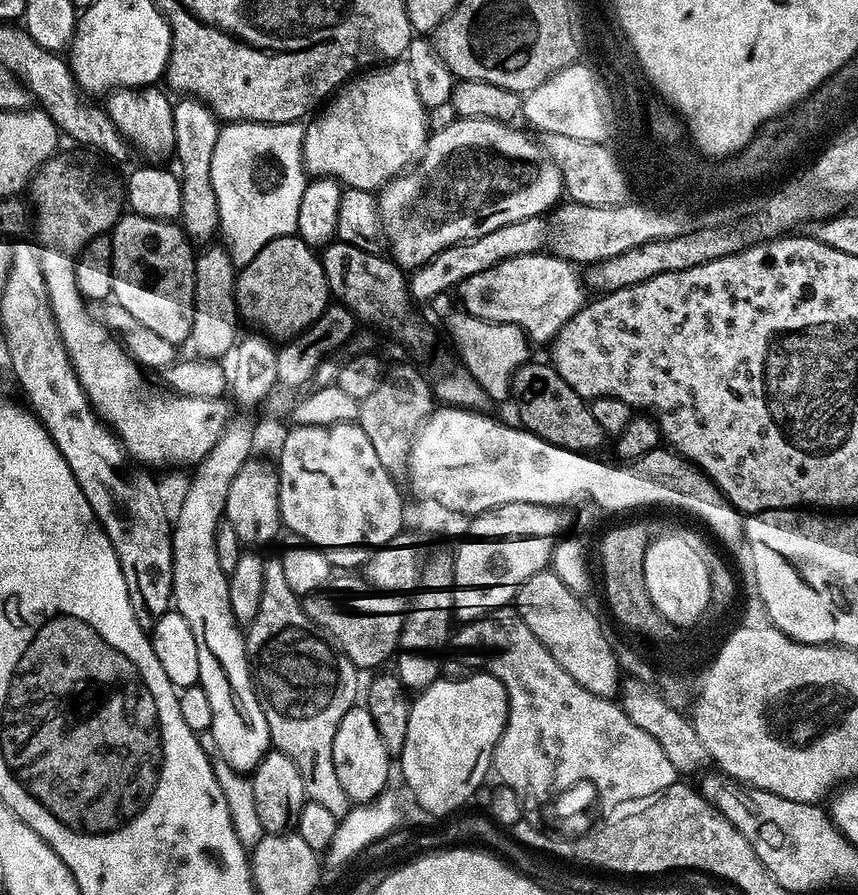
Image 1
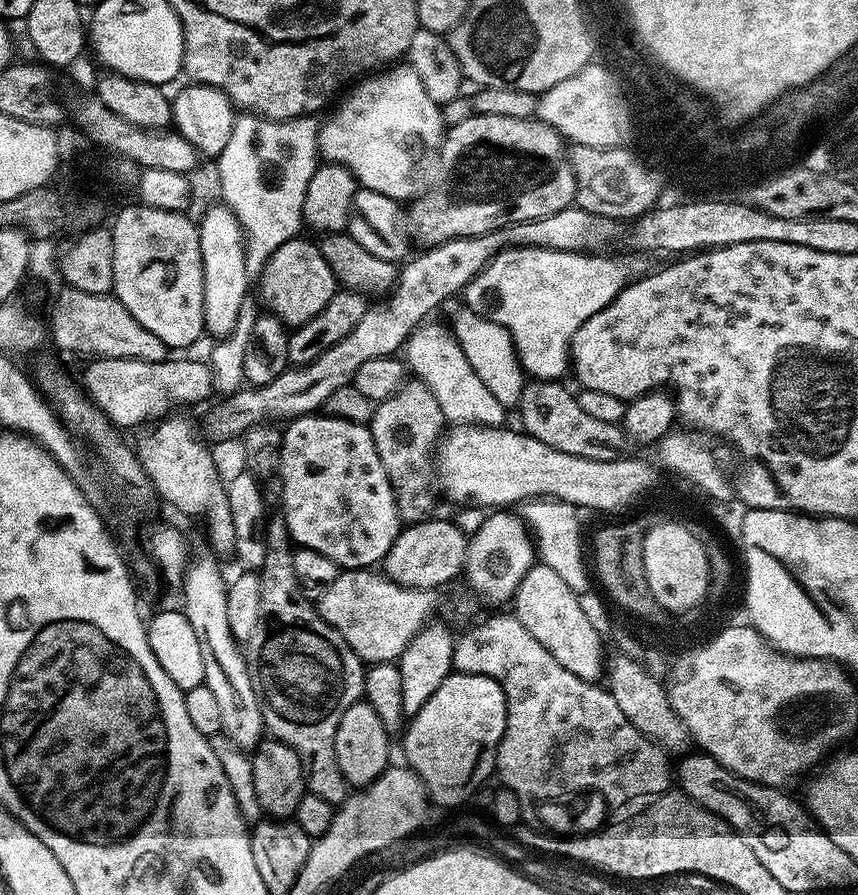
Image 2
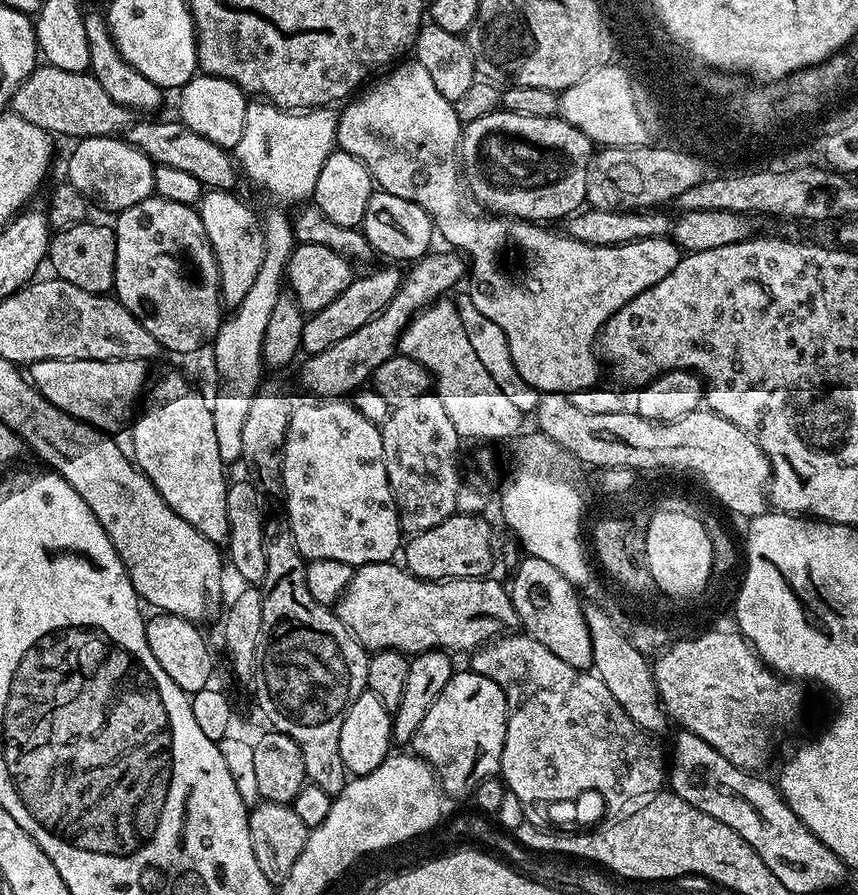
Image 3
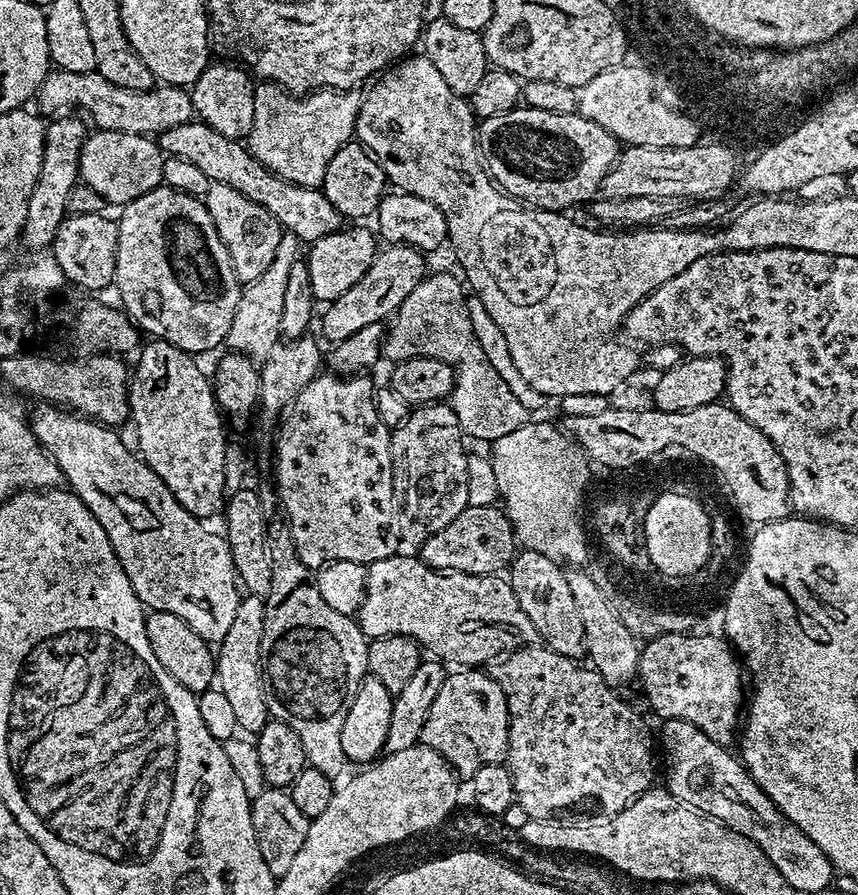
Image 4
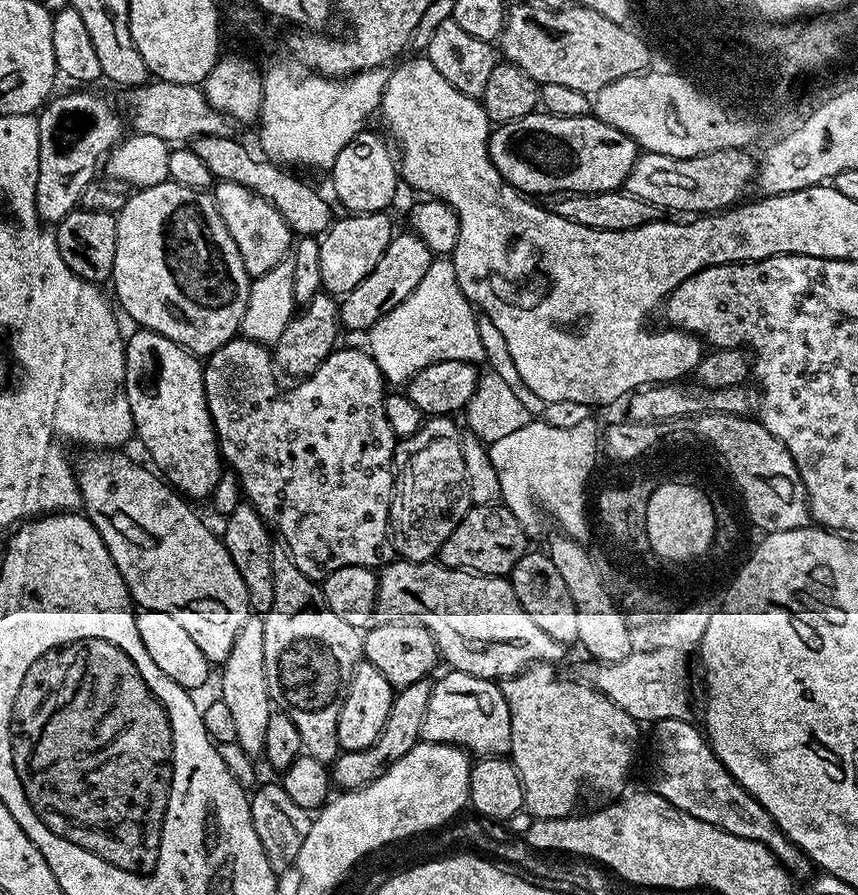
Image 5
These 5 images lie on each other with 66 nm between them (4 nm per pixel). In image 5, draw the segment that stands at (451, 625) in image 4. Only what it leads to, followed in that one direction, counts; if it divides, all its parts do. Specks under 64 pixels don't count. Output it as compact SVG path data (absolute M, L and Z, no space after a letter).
M399 558L393 561L393 564L383 565L376 581L375 619L385 624L411 622L427 630L436 643L437 653L442 657L443 663L444 660L448 663L449 669L483 680L503 682L533 665L555 665L556 660L563 658L565 645L550 638L550 634L545 634L534 623L534 618L530 618L530 614L522 610L512 589L511 579L503 576L478 576L474 572L448 568L439 562L415 564Z

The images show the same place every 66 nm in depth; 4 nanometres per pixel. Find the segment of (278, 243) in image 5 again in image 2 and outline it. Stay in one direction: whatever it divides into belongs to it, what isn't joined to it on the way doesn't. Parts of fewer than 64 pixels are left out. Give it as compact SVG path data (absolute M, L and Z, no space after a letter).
M223 202L206 209L204 217L199 217L198 227L204 271L204 331L209 337L223 338L234 331L240 312L249 299L250 269L244 227Z

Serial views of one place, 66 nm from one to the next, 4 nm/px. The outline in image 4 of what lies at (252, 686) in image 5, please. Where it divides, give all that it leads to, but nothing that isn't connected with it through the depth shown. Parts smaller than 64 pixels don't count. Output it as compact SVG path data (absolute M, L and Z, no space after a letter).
M245 595L240 601L238 611L234 613L234 623L230 626L230 630L226 630L226 638L218 642L218 651L215 653L215 683L220 692L226 696L227 701L231 703L237 719L236 727L244 734L258 734L270 719L264 697L264 686L260 678L263 625L263 599L259 596Z

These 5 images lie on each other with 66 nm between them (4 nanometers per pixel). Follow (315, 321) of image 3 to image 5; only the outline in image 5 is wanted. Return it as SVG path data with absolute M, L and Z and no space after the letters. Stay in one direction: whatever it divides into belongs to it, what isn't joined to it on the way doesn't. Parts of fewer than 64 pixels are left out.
M411 231L393 235L392 240L386 246L382 258L378 258L378 266L358 286L354 286L351 294L339 301L338 324L341 329L349 328L352 332L367 333L369 328L374 327L383 316L390 314L394 306L398 306L422 282L426 270L430 270L434 263L434 254L420 240L419 236Z

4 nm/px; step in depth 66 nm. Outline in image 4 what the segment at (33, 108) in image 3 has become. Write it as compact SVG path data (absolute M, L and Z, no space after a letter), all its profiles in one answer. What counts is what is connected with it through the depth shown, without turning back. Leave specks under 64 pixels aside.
M94 70L82 74L49 71L48 77L36 92L34 104L37 104L35 107L39 115L44 118L83 114L89 121L92 119L96 123L95 127L102 131L117 131L121 134L151 138L156 138L161 132L179 124L188 123L194 116L192 97L183 87L161 83L159 86L147 88L145 92L134 92L106 82L106 78L102 78L102 74Z

